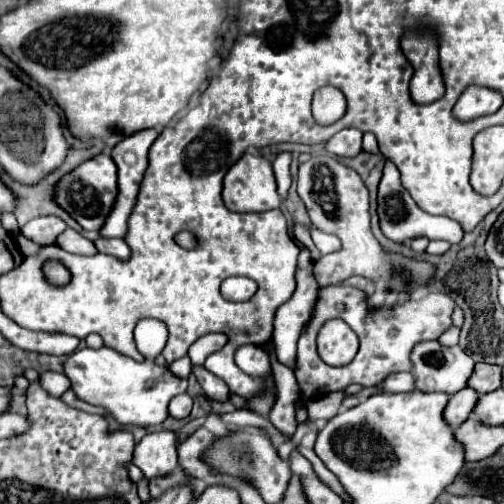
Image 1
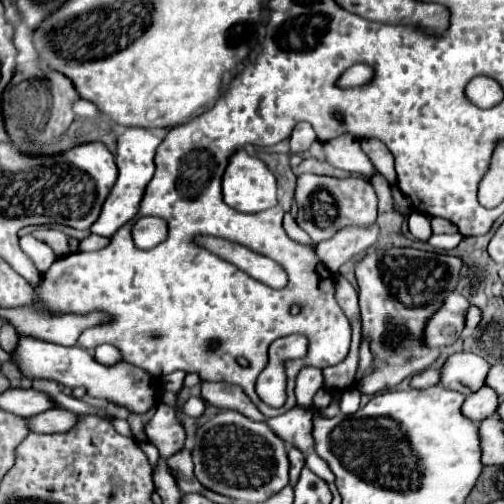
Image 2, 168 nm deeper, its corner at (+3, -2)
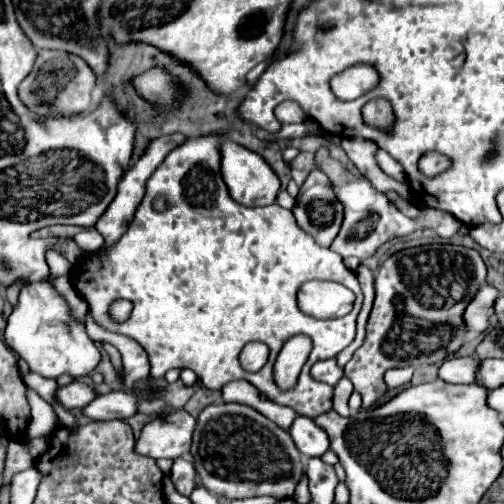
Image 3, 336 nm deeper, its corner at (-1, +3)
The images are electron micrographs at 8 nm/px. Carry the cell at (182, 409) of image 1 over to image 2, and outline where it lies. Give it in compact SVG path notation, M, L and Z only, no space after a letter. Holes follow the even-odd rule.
M160 403L156 409L156 415L152 417L146 429L148 429L146 431L148 441L158 445L158 451L162 453L162 457L170 457L184 445L184 431L178 431L180 425L178 425L176 409L172 405Z

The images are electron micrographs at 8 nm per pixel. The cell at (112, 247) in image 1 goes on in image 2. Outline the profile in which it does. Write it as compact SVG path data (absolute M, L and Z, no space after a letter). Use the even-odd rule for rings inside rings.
M90 235L80 241L80 251L98 251L98 249L104 249L108 243L110 243L110 239L106 239L106 237Z

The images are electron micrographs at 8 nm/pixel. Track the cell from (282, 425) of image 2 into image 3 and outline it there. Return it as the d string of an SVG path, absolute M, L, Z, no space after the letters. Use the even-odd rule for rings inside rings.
M298 416L290 428L290 436L296 444L296 448L306 456L322 456L328 450L328 436L322 428L314 424L312 418Z

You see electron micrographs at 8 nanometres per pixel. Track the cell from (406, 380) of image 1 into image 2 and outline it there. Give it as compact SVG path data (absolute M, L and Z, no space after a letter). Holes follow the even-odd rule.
M428 369L428 371L416 373L414 377L410 377L408 385L410 385L412 389L426 389L426 387L438 385L438 371L434 371L434 369Z

